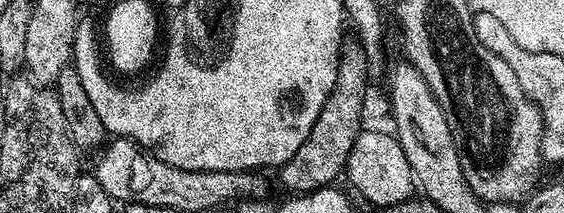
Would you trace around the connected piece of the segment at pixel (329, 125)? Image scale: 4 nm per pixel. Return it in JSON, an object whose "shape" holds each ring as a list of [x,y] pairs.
{"shape":[[[355,38],[344,39],[341,43],[339,70],[333,91],[327,102],[320,108],[319,116],[311,128],[311,134],[299,150],[285,164],[280,165],[277,174],[290,193],[313,192],[315,189],[332,185],[338,175],[344,173],[351,148],[363,129],[363,110],[367,94],[371,62]]]}

